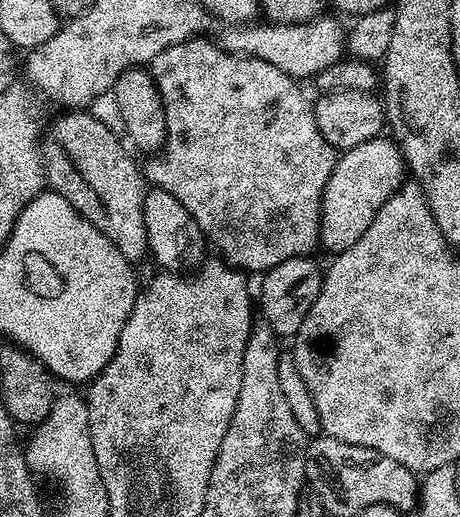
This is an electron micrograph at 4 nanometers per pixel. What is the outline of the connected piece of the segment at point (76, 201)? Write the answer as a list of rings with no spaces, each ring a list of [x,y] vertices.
[[[69,109],[58,115],[61,116],[54,123],[52,120],[46,126],[41,141],[48,190],[66,199],[82,217],[91,221],[126,260],[137,263],[146,258],[149,247],[143,201],[147,181],[125,149],[122,136],[111,133],[89,109]]]

